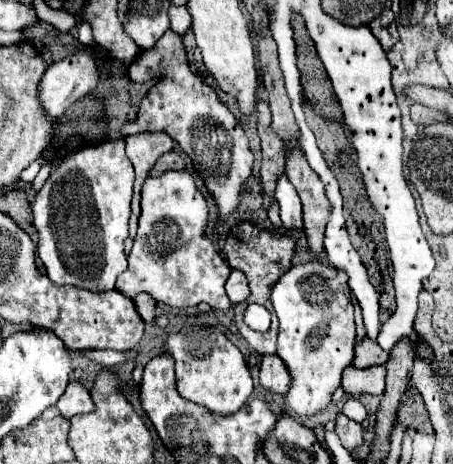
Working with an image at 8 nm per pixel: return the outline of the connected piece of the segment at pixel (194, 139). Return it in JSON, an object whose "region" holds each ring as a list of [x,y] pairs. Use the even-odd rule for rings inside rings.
{"region":[[[167,31],[155,43],[155,47],[147,49],[135,59],[135,63],[129,67],[129,77],[133,81],[163,77],[167,79],[167,87],[147,93],[147,97],[141,101],[137,121],[127,123],[123,127],[123,135],[137,135],[145,131],[167,133],[181,147],[181,151],[191,157],[197,175],[205,181],[205,187],[217,201],[219,217],[227,219],[233,215],[241,203],[241,189],[253,173],[255,157],[249,149],[249,139],[233,113],[219,101],[215,91],[205,85],[197,73],[191,73],[181,37],[173,31]]]}

